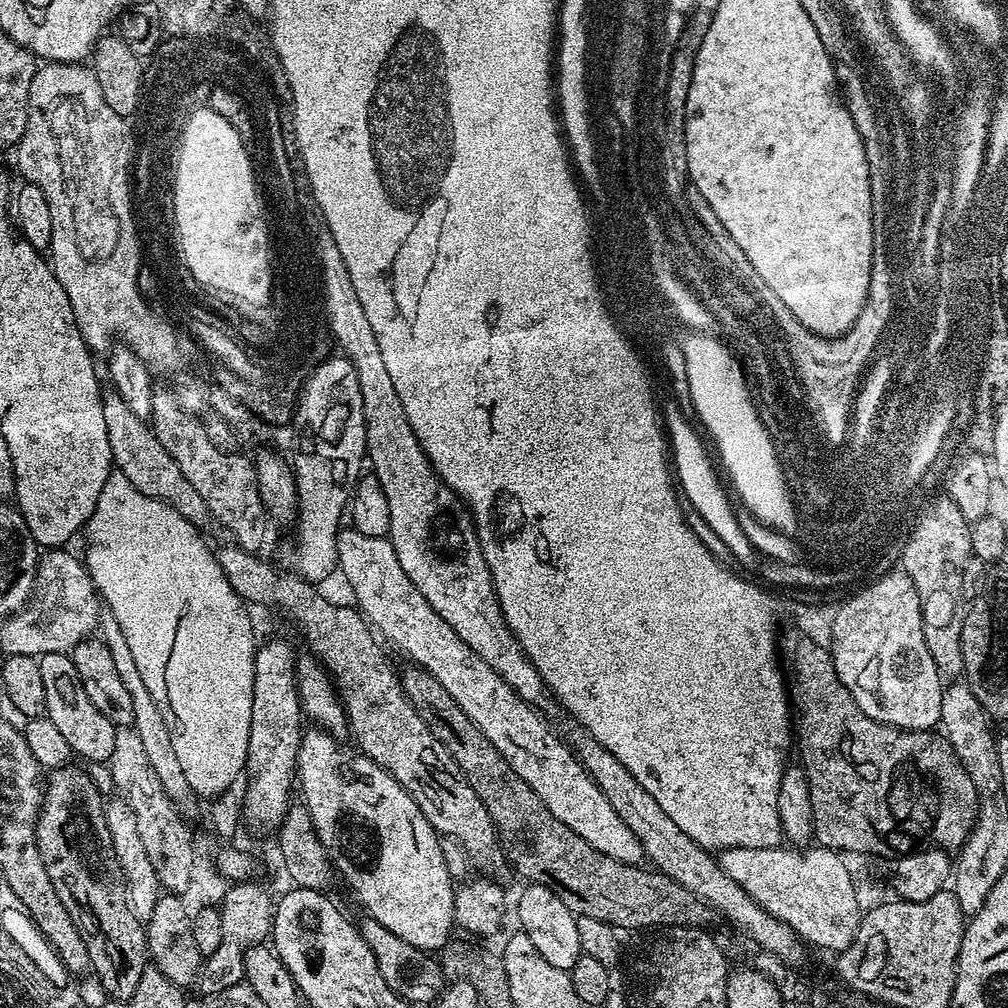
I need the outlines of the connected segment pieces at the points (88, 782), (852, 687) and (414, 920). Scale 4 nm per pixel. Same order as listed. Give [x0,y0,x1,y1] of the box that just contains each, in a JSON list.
[[36,766,148,1000],[830,570,945,732],[296,726,457,954]]

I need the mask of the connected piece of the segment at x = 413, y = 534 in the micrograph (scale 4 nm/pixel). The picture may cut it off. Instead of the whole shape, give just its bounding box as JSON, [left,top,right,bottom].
[318,234,554,710]

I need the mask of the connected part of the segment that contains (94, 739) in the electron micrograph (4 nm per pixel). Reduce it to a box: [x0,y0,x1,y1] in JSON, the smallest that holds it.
[39,652,117,766]

